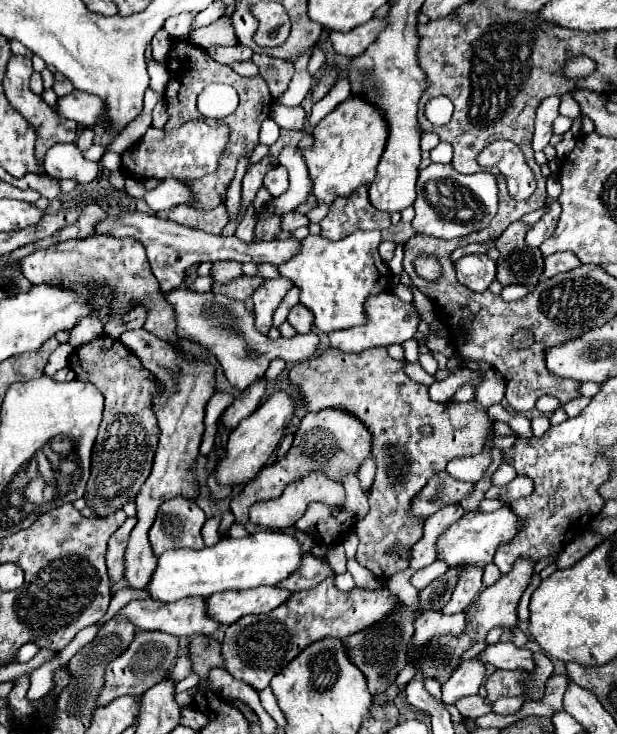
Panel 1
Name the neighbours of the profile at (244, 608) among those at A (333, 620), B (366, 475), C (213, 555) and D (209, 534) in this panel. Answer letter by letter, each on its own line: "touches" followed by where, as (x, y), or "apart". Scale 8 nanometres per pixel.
A: touches (262, 613)
B: apart
C: touches (242, 590)
D: apart

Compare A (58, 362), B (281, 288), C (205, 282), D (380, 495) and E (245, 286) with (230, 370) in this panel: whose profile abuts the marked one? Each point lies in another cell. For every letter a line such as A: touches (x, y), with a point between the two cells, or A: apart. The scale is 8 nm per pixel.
A: apart
B: touches (256, 327)
C: touches (198, 292)
D: touches (306, 359)
E: touches (226, 296)

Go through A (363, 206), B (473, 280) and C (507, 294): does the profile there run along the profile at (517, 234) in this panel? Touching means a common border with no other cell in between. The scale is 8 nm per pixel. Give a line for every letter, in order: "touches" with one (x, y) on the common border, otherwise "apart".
A: apart
B: touches (495, 270)
C: touches (517, 284)

